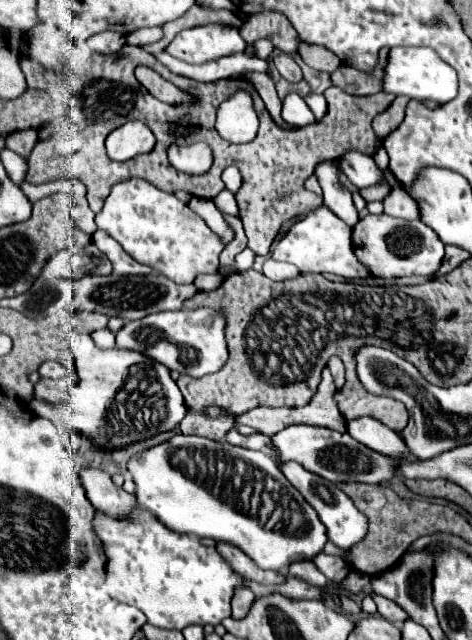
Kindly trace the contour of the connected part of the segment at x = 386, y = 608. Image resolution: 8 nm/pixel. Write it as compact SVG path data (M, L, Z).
M365 590L373 600L375 600L375 604L377 604L377 612L385 618L385 620L389 620L389 622L405 622L409 616L407 616L407 612L401 608L401 606L397 606L393 600L389 600L389 598L385 598L385 596L379 596L379 594L375 594L373 596L373 592L371 590Z

